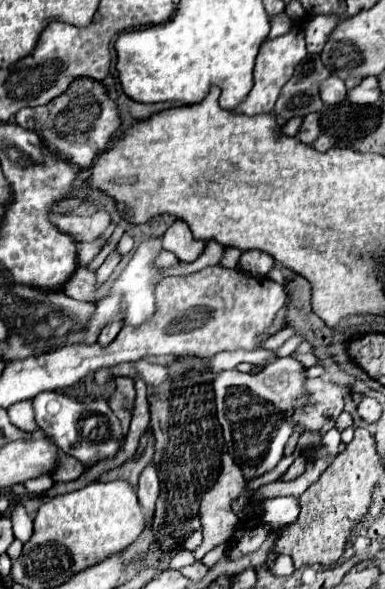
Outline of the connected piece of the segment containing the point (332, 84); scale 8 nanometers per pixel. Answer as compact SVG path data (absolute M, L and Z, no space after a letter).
M330 75L330 77L322 83L320 93L322 93L322 101L324 101L326 105L336 105L336 103L340 103L340 101L346 99L346 85L344 85L344 81L342 81L340 77Z

